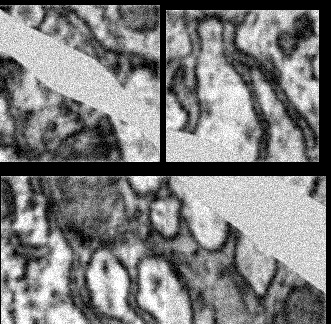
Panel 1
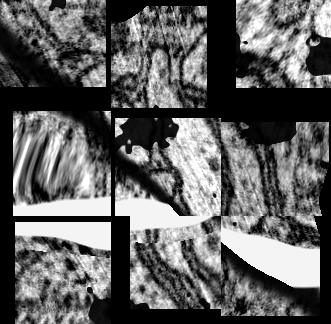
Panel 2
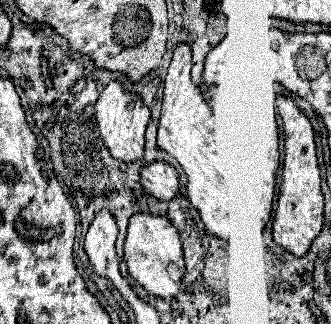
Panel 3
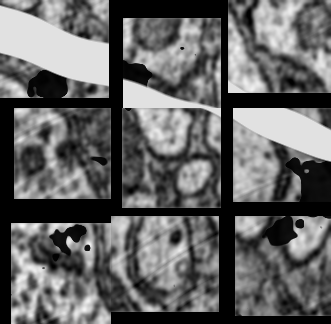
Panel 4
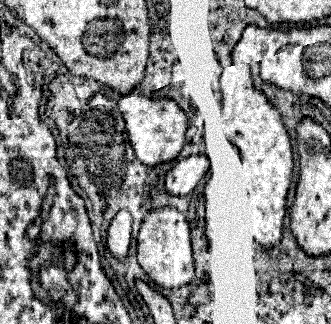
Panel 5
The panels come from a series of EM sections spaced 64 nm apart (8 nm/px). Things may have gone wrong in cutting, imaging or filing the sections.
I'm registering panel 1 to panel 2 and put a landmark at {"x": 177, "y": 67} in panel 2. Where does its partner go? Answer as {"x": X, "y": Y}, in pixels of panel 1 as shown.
{"x": 232, "y": 40}

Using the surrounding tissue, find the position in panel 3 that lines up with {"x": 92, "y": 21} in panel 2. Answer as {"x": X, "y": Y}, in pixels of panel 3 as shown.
{"x": 118, "y": 31}

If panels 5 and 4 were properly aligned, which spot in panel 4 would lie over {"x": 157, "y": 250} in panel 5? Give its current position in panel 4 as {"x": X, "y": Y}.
{"x": 154, "y": 247}

